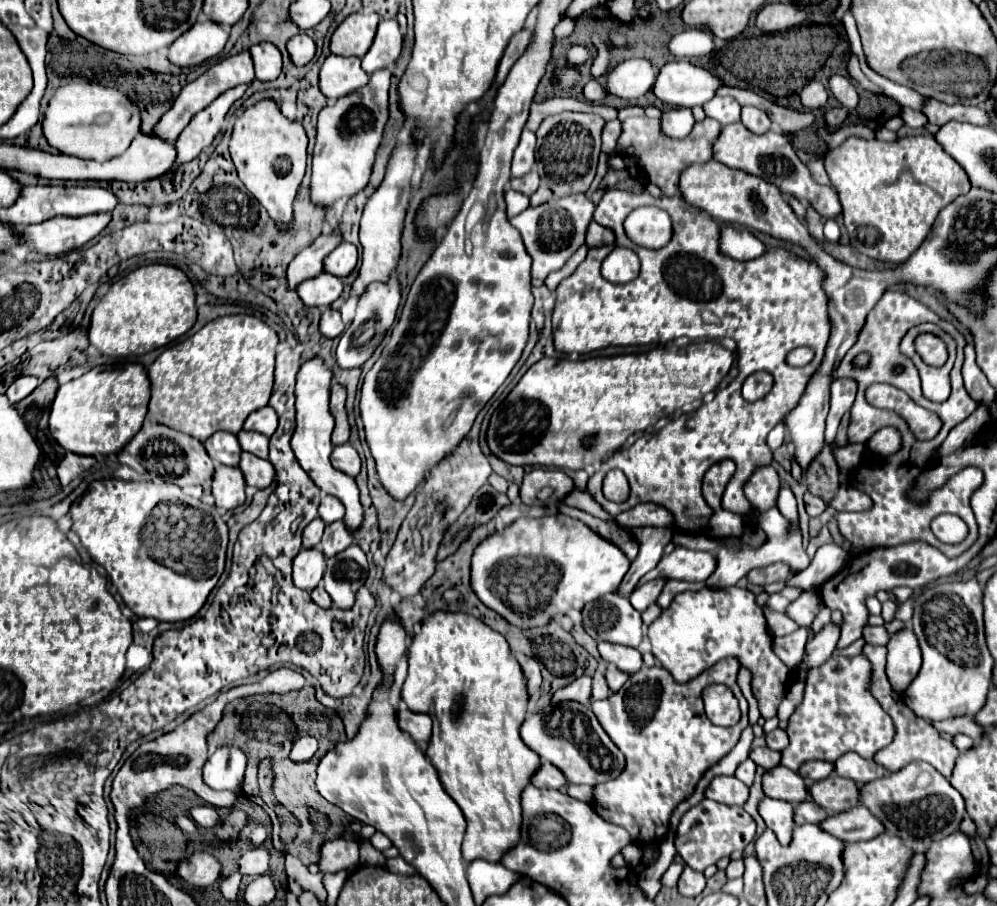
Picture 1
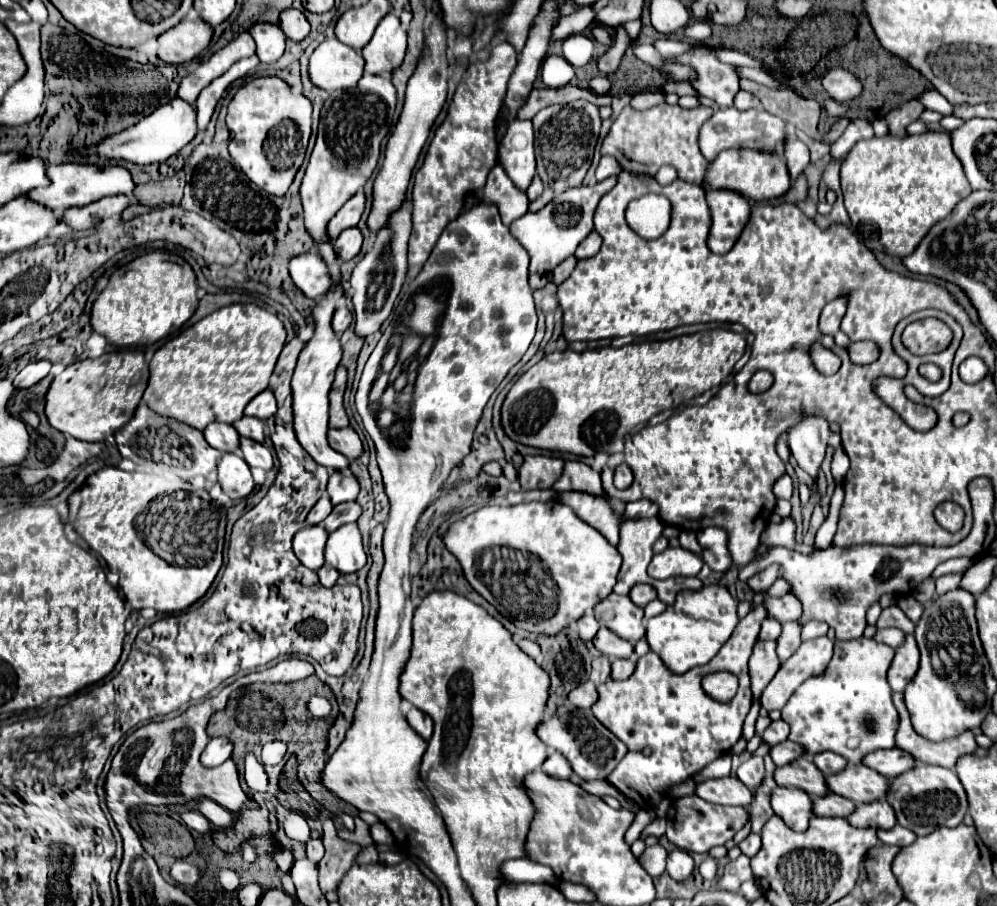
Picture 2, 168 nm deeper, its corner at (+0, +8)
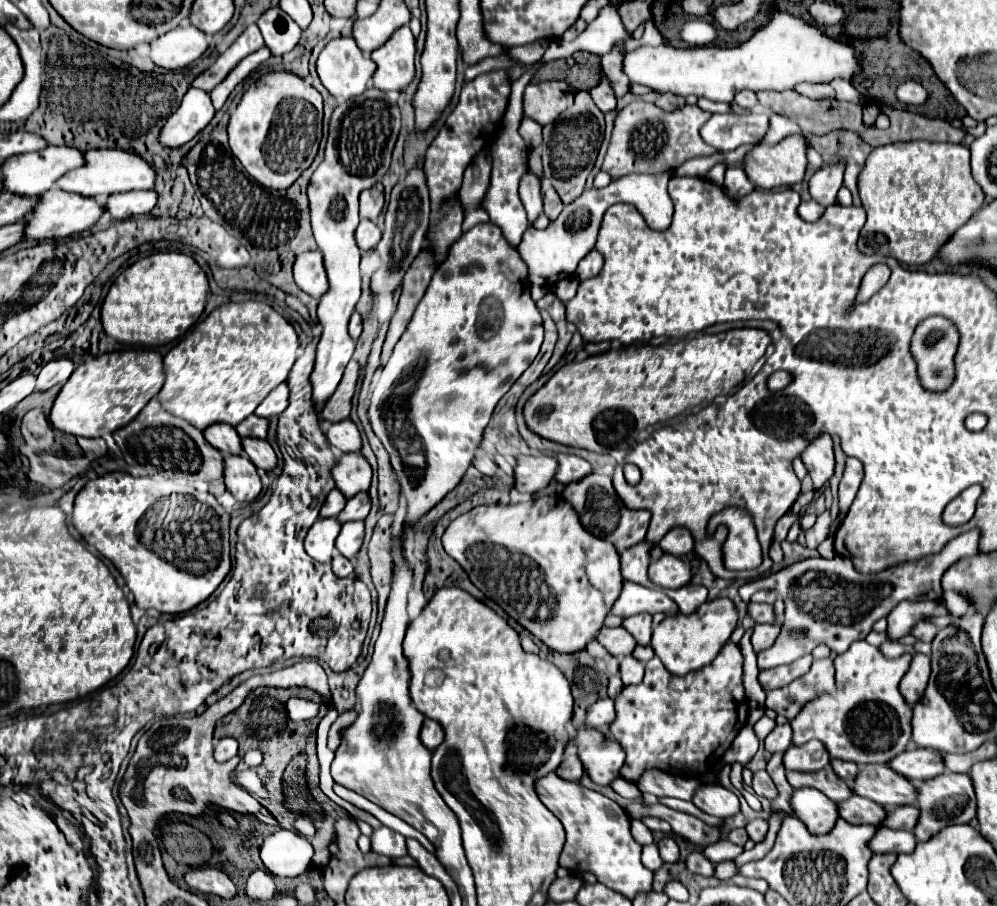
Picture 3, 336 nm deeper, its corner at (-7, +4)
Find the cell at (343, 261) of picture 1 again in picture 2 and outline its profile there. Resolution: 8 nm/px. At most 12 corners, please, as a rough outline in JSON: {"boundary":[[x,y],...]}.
{"boundary":[[346,228],[334,242],[342,262],[360,252],[362,234],[358,228]]}

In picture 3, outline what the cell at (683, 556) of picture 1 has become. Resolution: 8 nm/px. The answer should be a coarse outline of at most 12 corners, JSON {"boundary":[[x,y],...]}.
{"boundary":[[671,554],[649,564],[649,580],[661,588],[689,584],[691,566]]}

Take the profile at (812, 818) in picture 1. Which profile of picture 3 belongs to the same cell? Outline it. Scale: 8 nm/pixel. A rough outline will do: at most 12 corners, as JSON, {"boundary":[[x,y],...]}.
{"boundary":[[853,794],[839,804],[851,824],[883,824],[887,810]]}

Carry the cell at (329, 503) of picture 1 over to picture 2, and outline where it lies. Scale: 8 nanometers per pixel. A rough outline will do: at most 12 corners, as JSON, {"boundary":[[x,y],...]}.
{"boundary":[[350,470],[334,472],[328,482],[332,504],[352,502],[358,480]]}

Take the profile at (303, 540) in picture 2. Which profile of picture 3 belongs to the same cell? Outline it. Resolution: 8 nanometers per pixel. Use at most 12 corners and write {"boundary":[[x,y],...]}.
{"boundary":[[319,518],[305,550],[317,562],[331,562],[341,524]]}

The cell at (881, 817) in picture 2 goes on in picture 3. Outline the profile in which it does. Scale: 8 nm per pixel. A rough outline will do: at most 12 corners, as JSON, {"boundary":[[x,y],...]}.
{"boundary":[[917,806],[889,810],[883,826],[913,830],[919,820]]}

